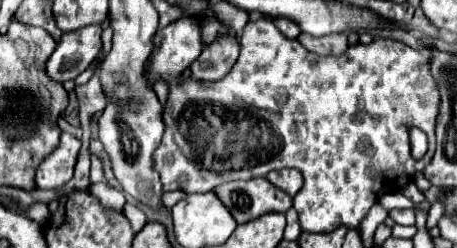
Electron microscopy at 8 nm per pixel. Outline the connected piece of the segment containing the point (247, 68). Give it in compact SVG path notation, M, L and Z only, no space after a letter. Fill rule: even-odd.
M259 18L255 22L249 20L243 34L239 36L239 46L241 46L241 54L239 54L235 66L231 68L231 72L223 80L207 84L207 82L193 82L191 78L187 78L183 84L173 84L169 88L169 102L163 112L165 134L163 134L163 142L159 144L159 148L153 154L153 164L155 164L155 170L159 172L161 182L163 182L163 192L171 192L171 190L181 190L185 194L211 192L223 182L259 178L259 176L263 176L263 172L271 172L275 168L297 168L305 176L303 188L293 198L293 208L299 214L301 228L305 232L331 232L331 230L335 230L335 226L359 228L359 222L365 218L367 210L375 204L375 196L381 198L387 192L401 190L401 186L405 186L407 182L413 180L415 172L423 170L431 162L431 154L435 152L435 118L437 118L437 106L439 106L439 92L435 90L435 82L427 70L427 58L419 50L415 50L403 42L397 42L397 40L377 38L369 44L349 46L345 50L345 54L341 54L339 58L335 58L335 56L319 58L319 56L311 54L309 50L303 50L303 46L297 40L285 38L275 28L273 20L269 20L269 18ZM411 126L421 128L429 136L429 150L419 160L415 160L411 156L411 144L409 144L409 128Z

